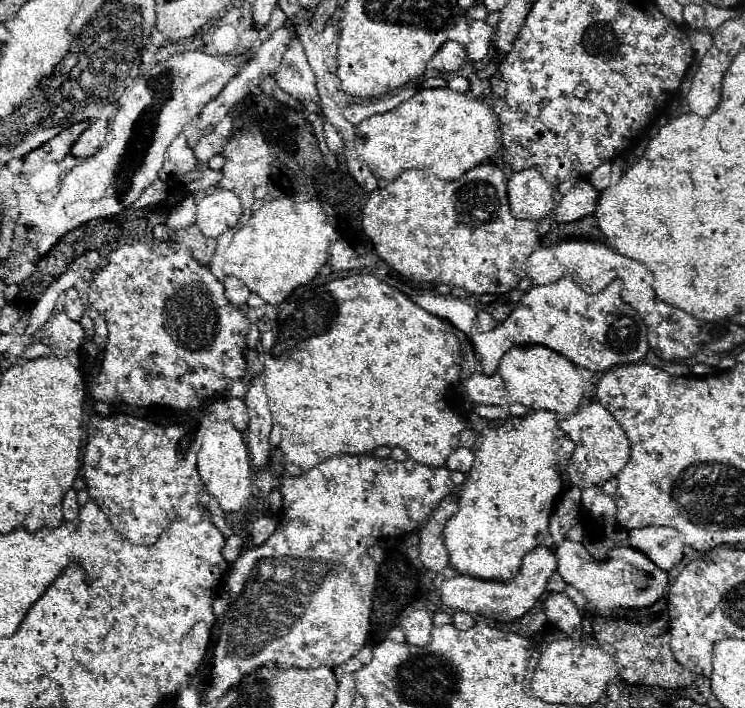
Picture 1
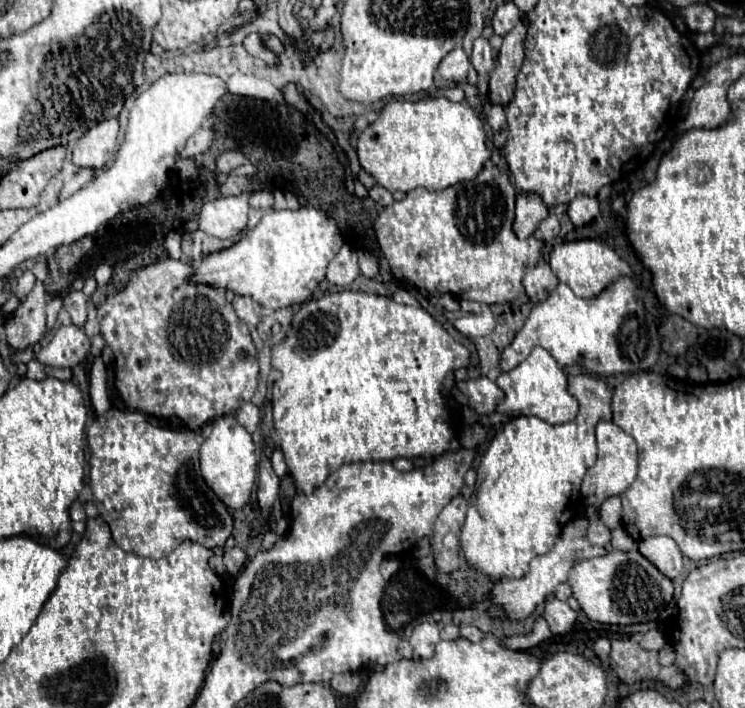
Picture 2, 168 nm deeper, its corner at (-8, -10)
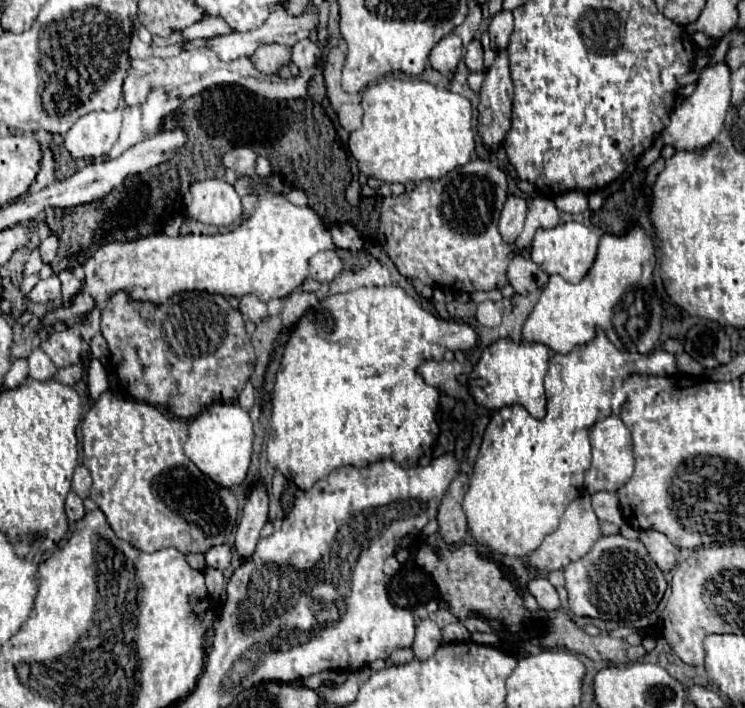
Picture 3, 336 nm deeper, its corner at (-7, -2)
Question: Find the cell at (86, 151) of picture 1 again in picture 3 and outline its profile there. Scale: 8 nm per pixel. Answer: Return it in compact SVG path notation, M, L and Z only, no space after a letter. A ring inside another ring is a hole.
M120 105L116 111L94 111L80 117L74 127L64 137L64 147L70 151L72 157L84 159L98 159L108 155L112 145L118 139L120 125L122 125L124 107Z

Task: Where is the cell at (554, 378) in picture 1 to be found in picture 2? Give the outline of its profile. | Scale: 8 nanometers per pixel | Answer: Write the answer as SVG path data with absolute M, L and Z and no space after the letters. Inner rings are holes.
M535 347L533 353L523 363L519 363L515 369L499 373L495 383L505 393L505 399L501 399L497 405L497 413L501 413L501 415L507 415L507 417L535 415L535 417L555 425L555 423L573 421L579 411L577 399L573 395L569 395L569 391L567 391L565 373L557 365L557 361L551 357L551 353L545 351L543 347Z

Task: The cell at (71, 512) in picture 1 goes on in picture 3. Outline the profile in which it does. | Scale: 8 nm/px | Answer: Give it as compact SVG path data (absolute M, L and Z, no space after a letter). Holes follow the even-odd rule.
M72 491L66 497L66 515L68 515L68 521L80 521L84 517L82 499L76 493L72 493Z

